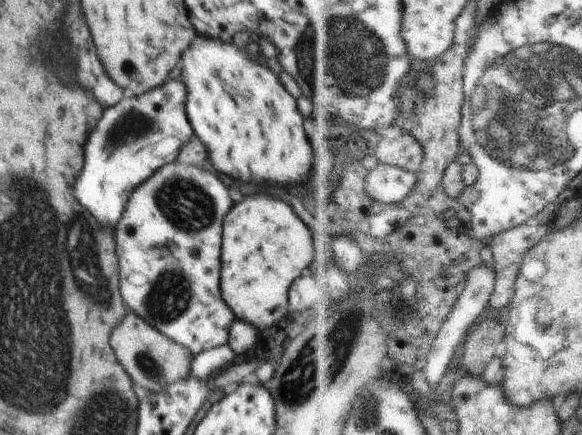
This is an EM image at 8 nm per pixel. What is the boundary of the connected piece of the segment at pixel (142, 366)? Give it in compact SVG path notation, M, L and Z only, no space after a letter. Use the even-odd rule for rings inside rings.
M133 311L127 312L121 324L111 332L111 348L115 350L121 366L125 368L139 392L161 392L167 384L181 378L189 378L194 355L189 348L167 338L155 327L139 318Z

